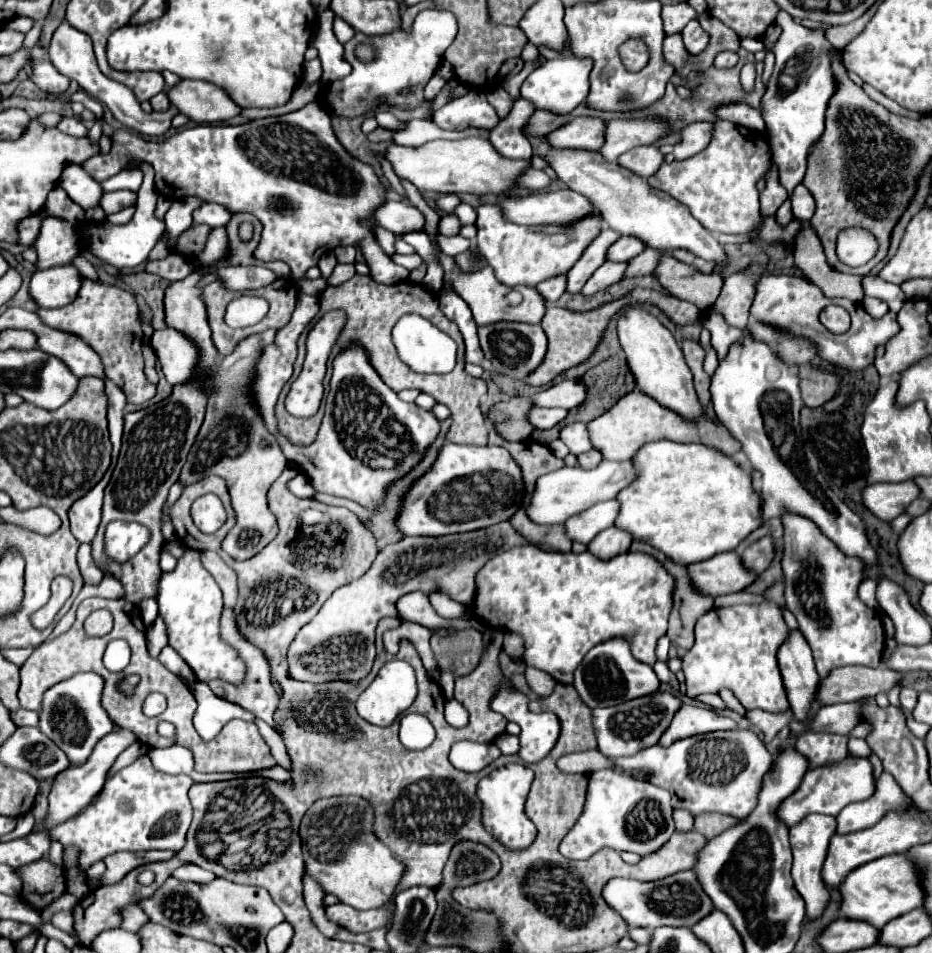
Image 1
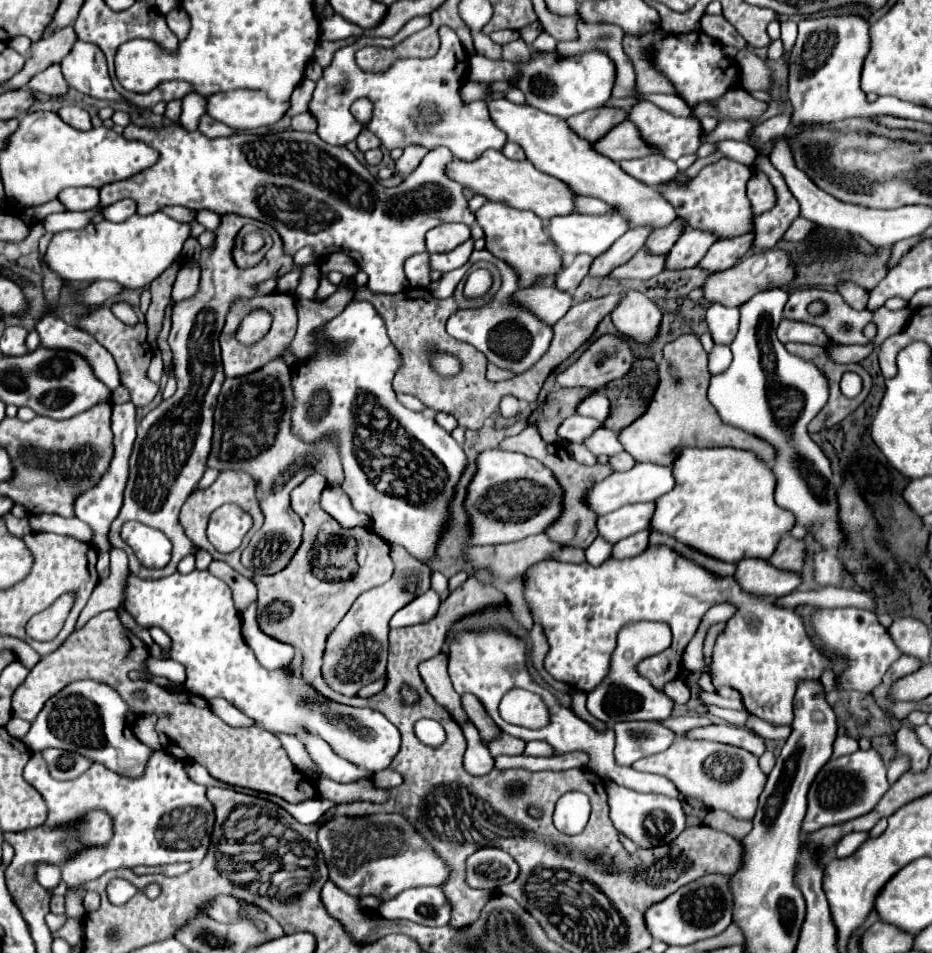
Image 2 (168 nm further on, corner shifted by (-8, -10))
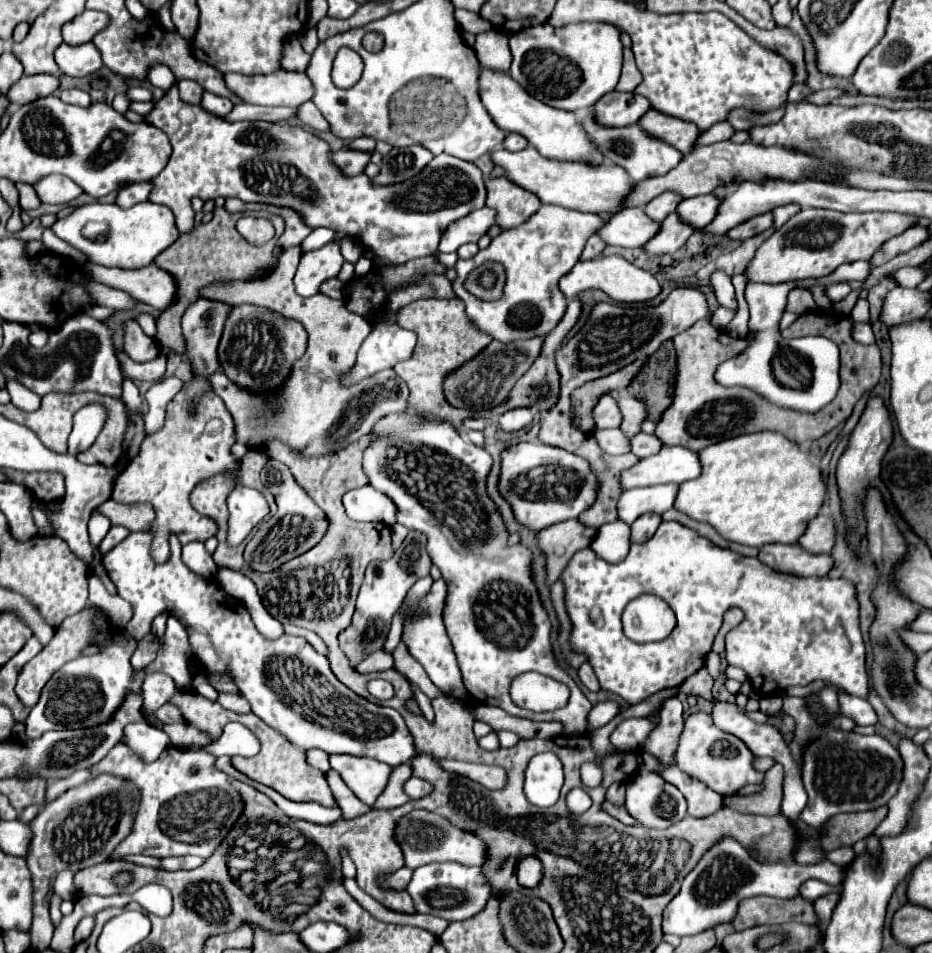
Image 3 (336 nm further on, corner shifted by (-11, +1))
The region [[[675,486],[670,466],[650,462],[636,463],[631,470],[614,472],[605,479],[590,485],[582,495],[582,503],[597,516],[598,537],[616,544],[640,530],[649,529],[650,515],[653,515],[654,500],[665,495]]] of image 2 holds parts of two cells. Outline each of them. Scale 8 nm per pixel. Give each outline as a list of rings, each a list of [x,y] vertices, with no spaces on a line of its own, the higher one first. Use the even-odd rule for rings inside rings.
[[[650,462],[636,463],[631,470],[614,472],[605,479],[590,485],[582,495],[582,503],[597,517],[618,510],[628,504],[654,502],[675,486],[670,466],[661,466]]]
[[[654,502],[637,503],[599,516],[596,518],[598,537],[613,545],[640,530],[649,529],[653,511]]]

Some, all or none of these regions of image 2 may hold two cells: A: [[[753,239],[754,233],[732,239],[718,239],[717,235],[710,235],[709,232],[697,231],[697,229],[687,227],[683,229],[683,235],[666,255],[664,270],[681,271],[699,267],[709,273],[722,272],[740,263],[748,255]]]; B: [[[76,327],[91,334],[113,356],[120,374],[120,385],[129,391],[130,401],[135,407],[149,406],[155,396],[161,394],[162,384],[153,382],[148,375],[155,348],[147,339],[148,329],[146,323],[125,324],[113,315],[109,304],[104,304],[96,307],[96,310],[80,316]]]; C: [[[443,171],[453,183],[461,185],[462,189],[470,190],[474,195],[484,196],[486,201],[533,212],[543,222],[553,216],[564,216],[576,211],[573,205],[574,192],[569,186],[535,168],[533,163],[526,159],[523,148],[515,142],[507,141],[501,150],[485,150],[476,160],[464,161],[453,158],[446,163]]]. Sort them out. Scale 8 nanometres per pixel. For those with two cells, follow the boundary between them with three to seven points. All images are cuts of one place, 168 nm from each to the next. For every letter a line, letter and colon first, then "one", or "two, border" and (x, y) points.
A: two, border (718, 239), (704, 253), (696, 266)
B: one
C: two, border (499, 150), (510, 159), (525, 159)

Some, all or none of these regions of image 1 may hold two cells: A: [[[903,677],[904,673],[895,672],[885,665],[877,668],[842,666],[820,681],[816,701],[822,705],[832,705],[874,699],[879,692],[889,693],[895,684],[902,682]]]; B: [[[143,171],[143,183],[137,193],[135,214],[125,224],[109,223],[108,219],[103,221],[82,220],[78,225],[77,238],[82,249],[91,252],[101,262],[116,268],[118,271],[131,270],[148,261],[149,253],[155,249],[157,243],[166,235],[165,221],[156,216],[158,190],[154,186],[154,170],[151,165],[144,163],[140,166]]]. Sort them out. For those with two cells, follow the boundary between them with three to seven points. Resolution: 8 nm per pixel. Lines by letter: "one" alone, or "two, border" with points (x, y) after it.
A: one
B: one

